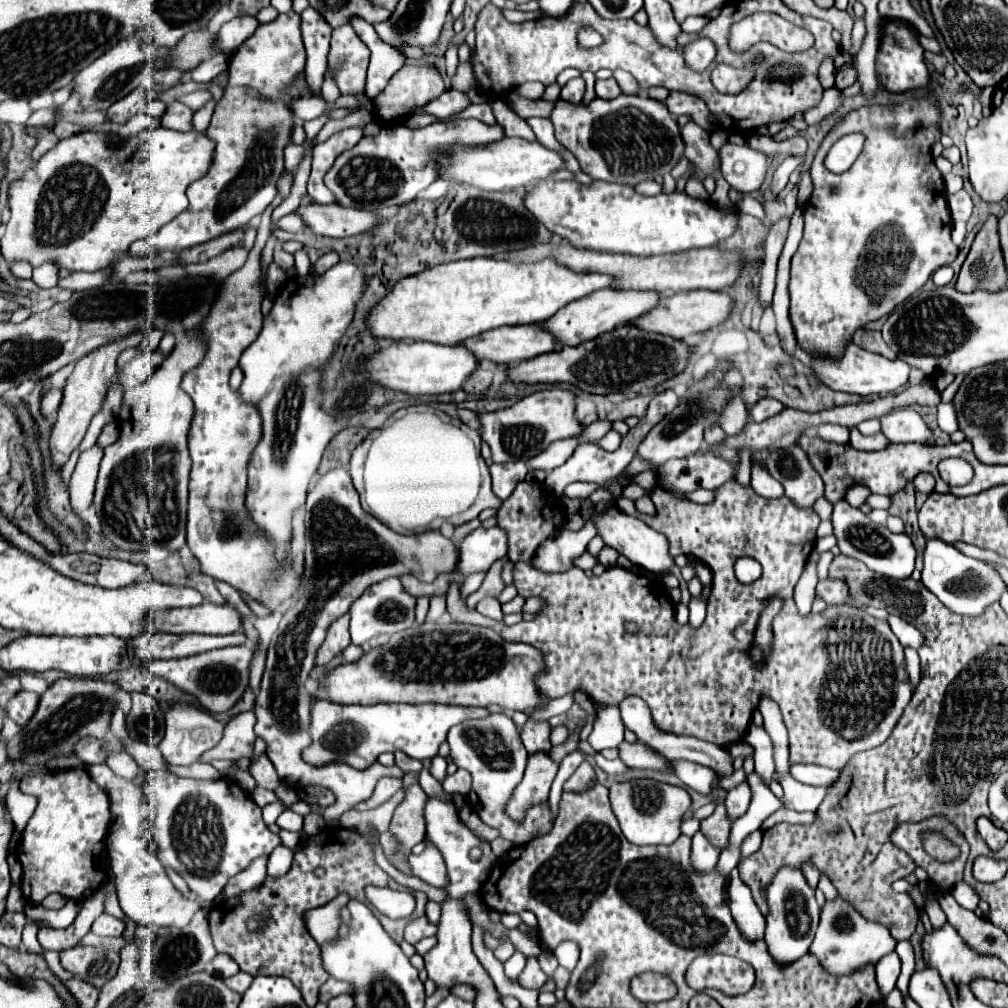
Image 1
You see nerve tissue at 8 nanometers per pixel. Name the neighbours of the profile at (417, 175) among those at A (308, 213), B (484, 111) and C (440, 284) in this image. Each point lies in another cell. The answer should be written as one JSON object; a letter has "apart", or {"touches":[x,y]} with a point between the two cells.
{"A":{"touches":[354,207]},"B":{"touches":[476,119]},"C":"apart"}

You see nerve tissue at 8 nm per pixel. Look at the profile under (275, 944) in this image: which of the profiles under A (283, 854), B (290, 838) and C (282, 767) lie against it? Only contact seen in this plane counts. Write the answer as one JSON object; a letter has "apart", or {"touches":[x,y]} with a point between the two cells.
{"A":{"touches":[286,872]},"B":{"touches":[299,844]},"C":{"touches":[333,825]}}

